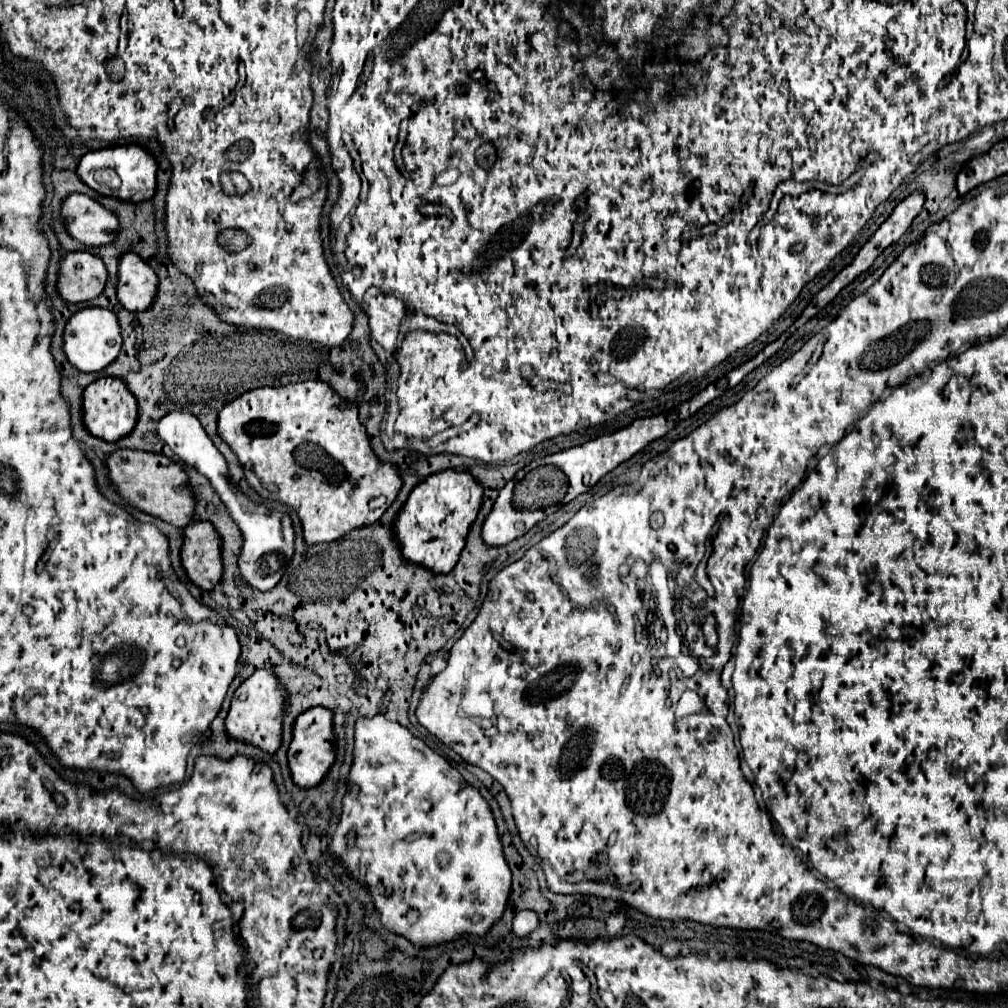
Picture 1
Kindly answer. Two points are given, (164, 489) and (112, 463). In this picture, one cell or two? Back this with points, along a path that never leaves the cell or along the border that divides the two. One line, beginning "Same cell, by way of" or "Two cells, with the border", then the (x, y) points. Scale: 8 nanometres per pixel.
Same cell, by way of (124, 478)

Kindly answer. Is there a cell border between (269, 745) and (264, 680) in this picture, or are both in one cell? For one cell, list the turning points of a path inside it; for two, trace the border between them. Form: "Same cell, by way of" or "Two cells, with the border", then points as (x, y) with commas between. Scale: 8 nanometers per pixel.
Same cell, by way of (270, 726)

